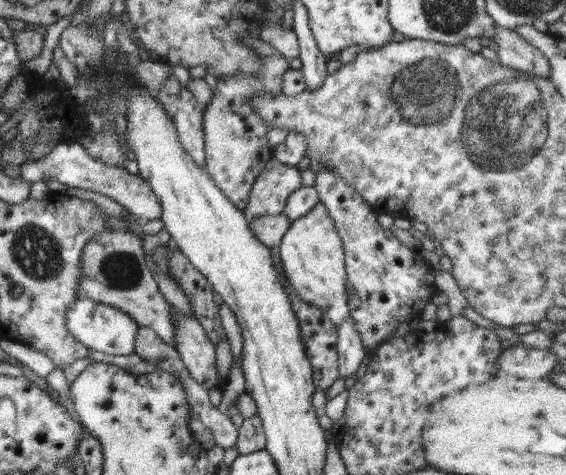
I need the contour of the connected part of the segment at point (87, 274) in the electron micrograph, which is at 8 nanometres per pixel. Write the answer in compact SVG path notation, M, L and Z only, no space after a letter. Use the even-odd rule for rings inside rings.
M115 231L95 234L93 240L85 244L81 261L83 261L81 269L84 277L81 277L78 282L78 299L87 298L118 308L122 313L135 319L139 327L151 327L160 339L176 350L174 348L176 345L175 308L161 295L146 265L142 240L139 236L134 236L134 233Z

